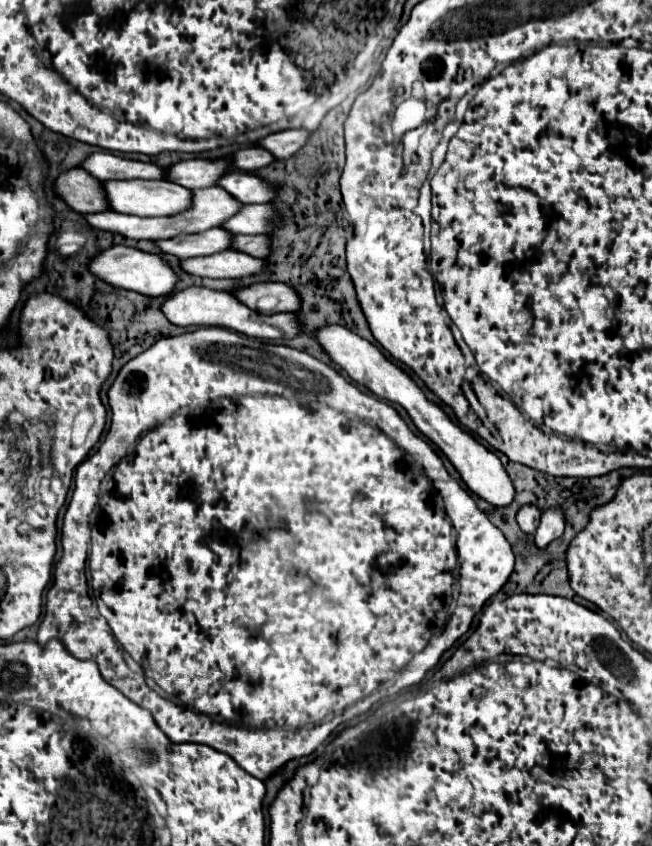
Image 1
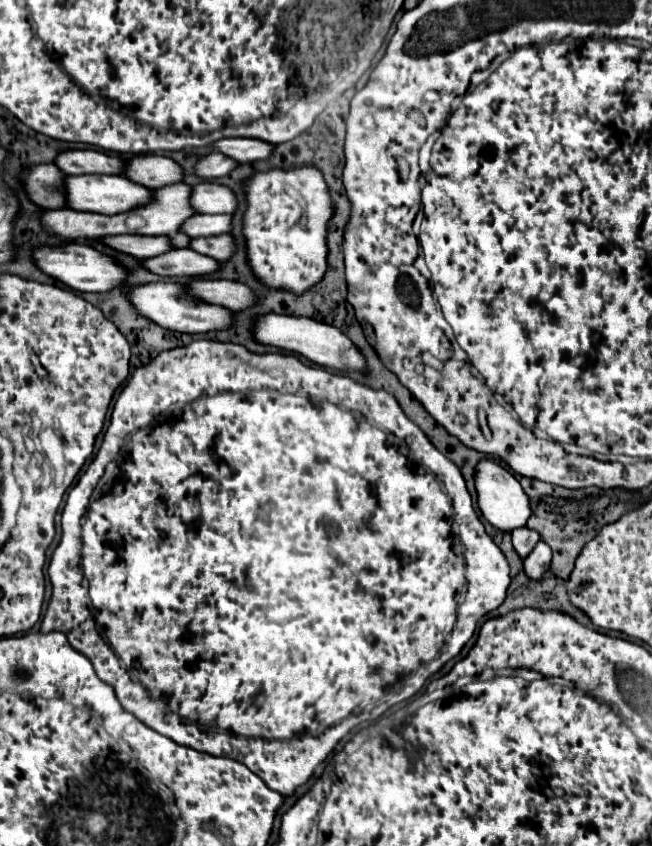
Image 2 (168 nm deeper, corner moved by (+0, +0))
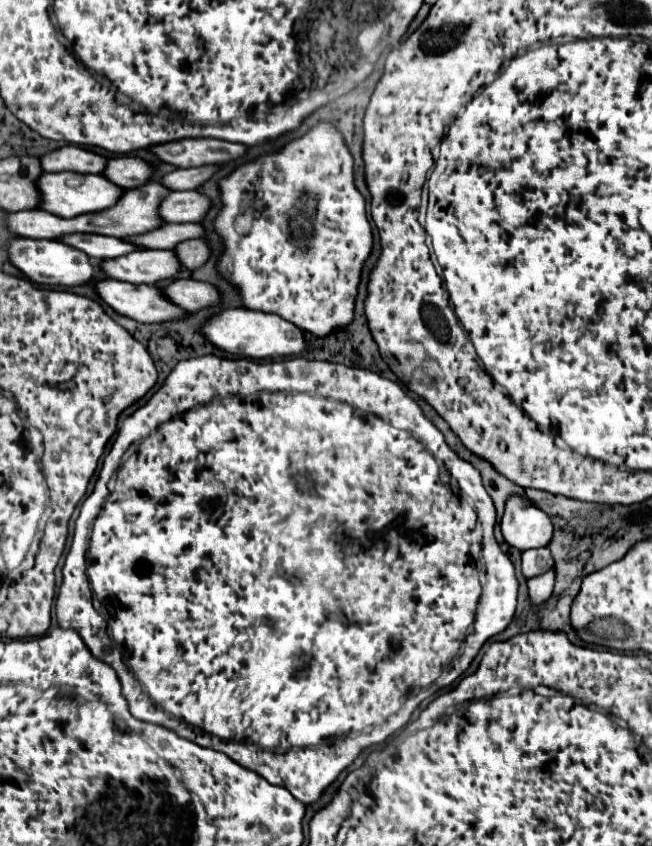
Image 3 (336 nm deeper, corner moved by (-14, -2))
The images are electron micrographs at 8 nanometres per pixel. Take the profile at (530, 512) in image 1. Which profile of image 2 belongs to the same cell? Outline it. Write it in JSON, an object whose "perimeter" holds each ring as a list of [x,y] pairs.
{"perimeter":[[[528,526],[512,530],[512,544],[514,544],[514,550],[518,552],[520,558],[526,558],[534,550],[534,544],[538,540],[540,540],[540,534]]]}

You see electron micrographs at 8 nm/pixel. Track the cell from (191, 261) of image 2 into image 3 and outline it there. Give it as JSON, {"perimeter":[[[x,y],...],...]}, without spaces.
{"perimeter":[[[134,250],[120,258],[102,260],[98,268],[108,278],[130,284],[156,284],[182,270],[172,250]]]}

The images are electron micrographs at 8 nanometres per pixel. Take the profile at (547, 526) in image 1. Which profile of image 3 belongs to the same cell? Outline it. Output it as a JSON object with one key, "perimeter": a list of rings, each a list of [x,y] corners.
{"perimeter":[[[550,570],[548,574],[542,574],[542,578],[530,578],[528,580],[528,596],[530,596],[530,602],[534,606],[544,604],[550,598],[552,588],[554,588],[554,570]]]}

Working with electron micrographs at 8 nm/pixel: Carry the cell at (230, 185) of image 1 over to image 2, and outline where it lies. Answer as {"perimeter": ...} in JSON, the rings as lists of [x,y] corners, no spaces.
{"perimeter":[[[200,182],[192,188],[192,204],[200,214],[232,214],[238,208],[234,192],[216,182]]]}

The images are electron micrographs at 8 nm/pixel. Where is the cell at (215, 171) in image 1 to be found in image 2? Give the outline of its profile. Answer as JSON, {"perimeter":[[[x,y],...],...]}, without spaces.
{"perimeter":[[[158,154],[136,156],[130,160],[130,178],[146,188],[164,188],[184,180],[184,170],[178,162]]]}

